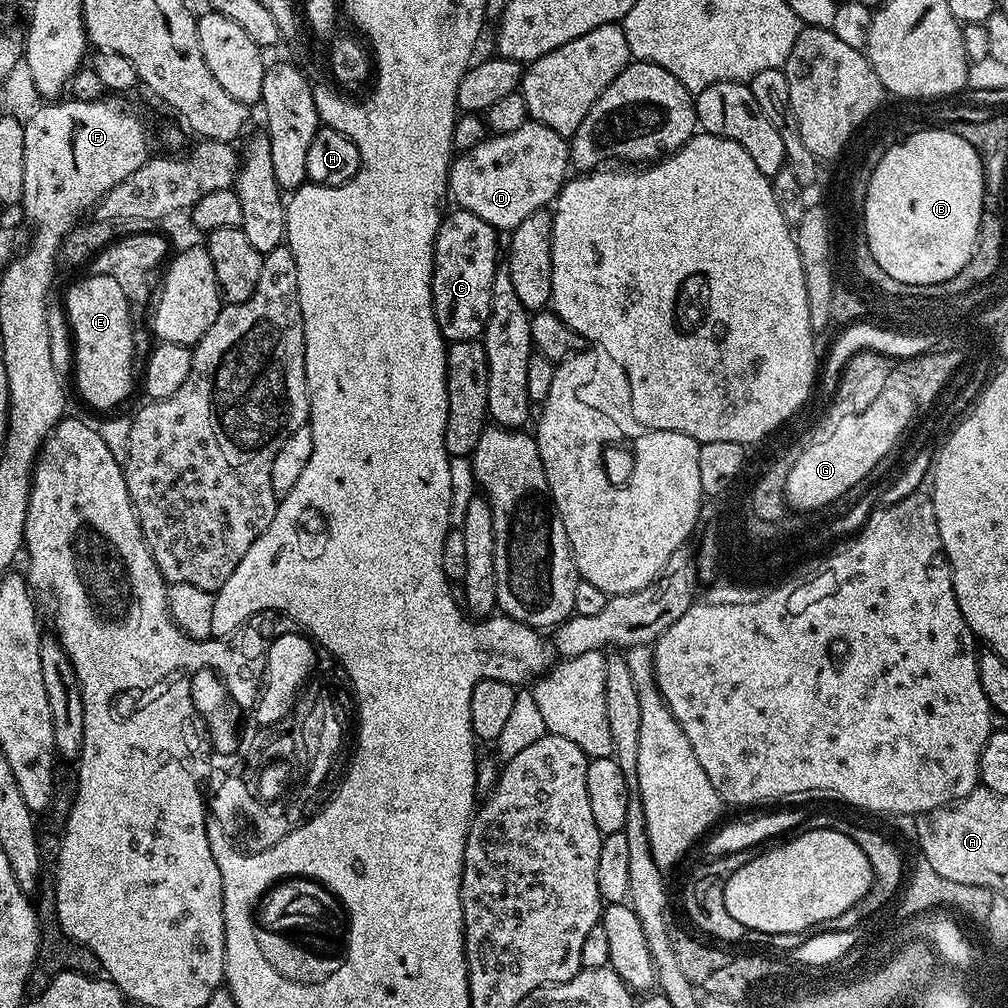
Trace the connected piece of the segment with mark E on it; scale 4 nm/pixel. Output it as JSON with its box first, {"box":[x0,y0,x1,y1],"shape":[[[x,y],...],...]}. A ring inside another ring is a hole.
{"box":[68,276,136,410],"shape":[[[85,276],[85,280],[78,281],[68,292],[68,324],[72,327],[72,340],[76,343],[76,388],[90,407],[116,410],[132,392],[132,366],[136,354],[134,326],[130,322],[126,294],[122,294],[118,282],[109,276]]]}

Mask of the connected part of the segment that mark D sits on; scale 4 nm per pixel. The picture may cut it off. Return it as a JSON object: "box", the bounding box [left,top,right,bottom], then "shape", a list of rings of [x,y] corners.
{"box":[448,122,569,234],"shape":[[[529,122],[510,134],[489,135],[469,152],[459,153],[448,170],[448,194],[456,199],[457,209],[478,214],[482,222],[508,234],[530,214],[545,211],[555,201],[569,172],[569,141],[546,126]]]}

